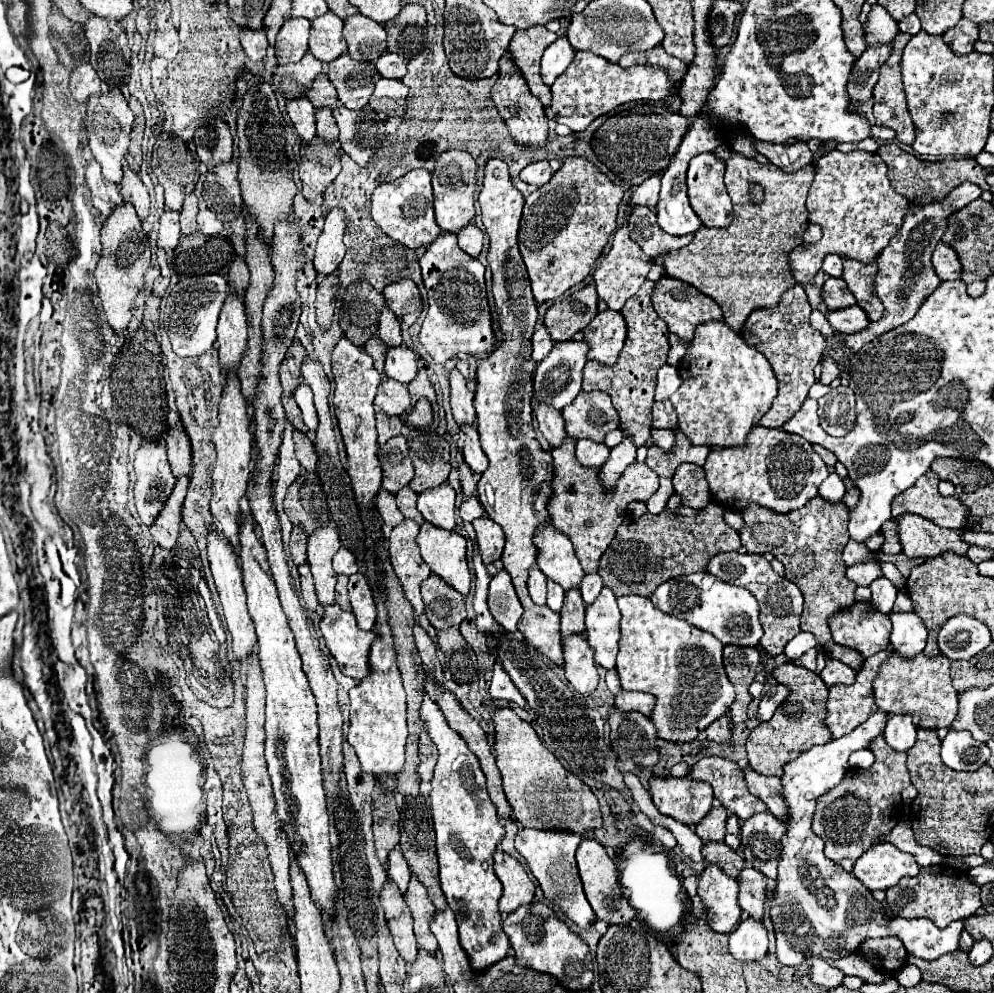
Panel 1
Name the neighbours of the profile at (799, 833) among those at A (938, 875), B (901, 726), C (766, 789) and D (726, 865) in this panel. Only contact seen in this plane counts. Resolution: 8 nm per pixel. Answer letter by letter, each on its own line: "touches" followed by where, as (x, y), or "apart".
A: touches (929, 920)
B: touches (885, 726)
C: touches (784, 800)
D: apart

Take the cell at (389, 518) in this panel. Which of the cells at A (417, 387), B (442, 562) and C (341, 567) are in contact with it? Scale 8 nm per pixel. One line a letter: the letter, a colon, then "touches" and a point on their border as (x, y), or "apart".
A: apart
B: apart
C: apart

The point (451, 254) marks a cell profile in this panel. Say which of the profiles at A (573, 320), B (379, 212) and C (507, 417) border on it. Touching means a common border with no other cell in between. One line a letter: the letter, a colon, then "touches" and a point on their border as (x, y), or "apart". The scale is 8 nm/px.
A: apart
B: touches (433, 239)
C: touches (491, 351)

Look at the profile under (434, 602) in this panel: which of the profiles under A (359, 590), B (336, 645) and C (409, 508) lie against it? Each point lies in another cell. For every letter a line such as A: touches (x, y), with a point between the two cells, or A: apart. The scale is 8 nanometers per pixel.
A: apart
B: apart
C: apart

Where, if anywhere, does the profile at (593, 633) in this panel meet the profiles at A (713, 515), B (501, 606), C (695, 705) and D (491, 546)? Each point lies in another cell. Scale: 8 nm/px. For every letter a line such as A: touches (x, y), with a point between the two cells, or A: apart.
A: touches (611, 590)
B: apart
C: touches (618, 632)
D: apart

